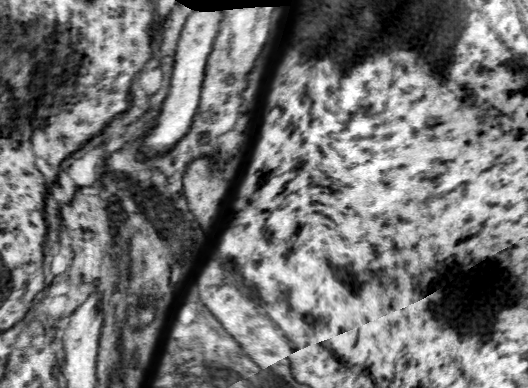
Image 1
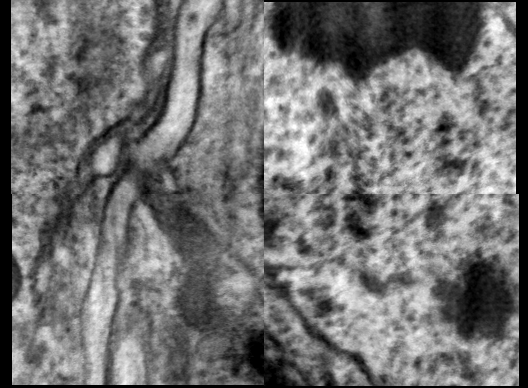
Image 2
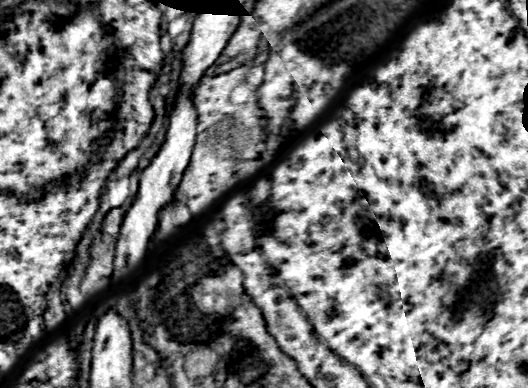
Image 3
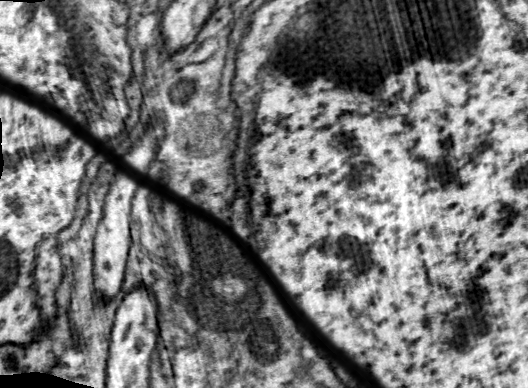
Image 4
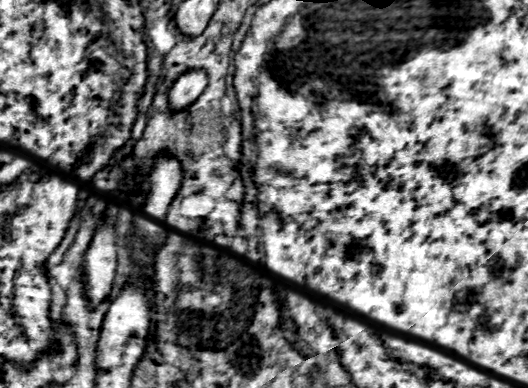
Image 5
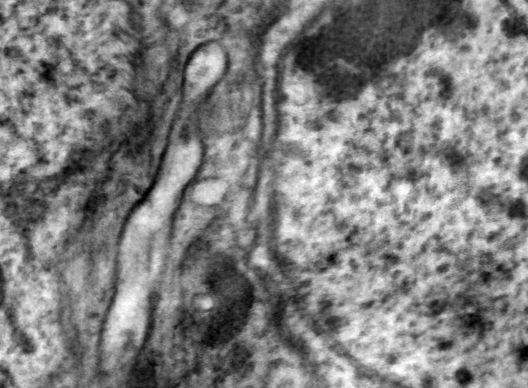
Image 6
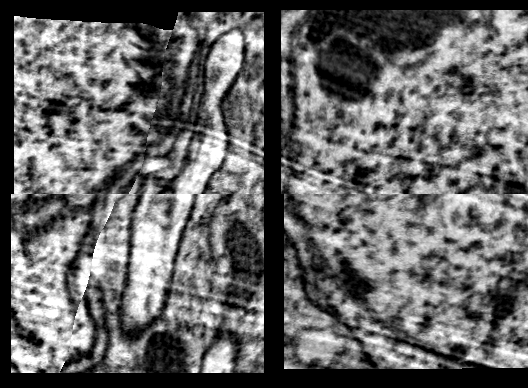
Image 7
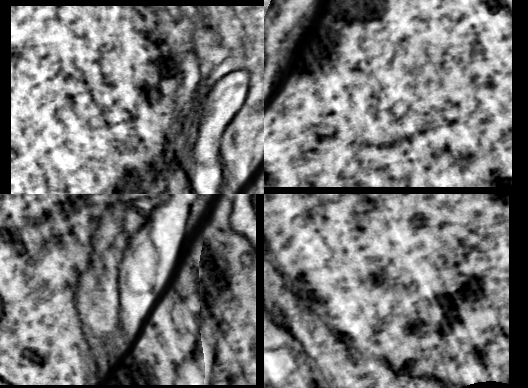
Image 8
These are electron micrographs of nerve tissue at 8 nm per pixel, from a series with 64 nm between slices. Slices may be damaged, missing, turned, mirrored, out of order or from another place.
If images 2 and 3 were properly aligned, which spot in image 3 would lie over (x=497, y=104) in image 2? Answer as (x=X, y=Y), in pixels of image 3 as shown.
(x=477, y=64)

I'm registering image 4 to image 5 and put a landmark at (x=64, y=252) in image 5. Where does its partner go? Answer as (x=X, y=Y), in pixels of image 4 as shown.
(x=84, y=230)

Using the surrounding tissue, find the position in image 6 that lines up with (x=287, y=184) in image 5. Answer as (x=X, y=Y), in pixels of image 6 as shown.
(x=300, y=170)

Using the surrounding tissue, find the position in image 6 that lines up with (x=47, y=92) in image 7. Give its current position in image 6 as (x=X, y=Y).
(x=42, y=58)

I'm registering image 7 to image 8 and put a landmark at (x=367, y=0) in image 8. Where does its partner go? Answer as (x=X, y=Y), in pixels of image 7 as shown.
(x=412, y=27)

